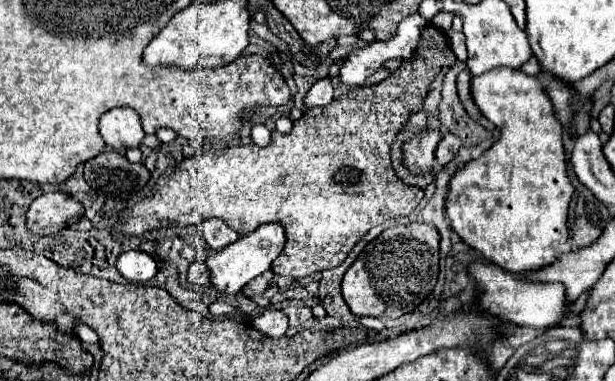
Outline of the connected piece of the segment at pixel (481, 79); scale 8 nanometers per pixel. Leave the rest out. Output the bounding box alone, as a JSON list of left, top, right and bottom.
[445,68,575,274]

